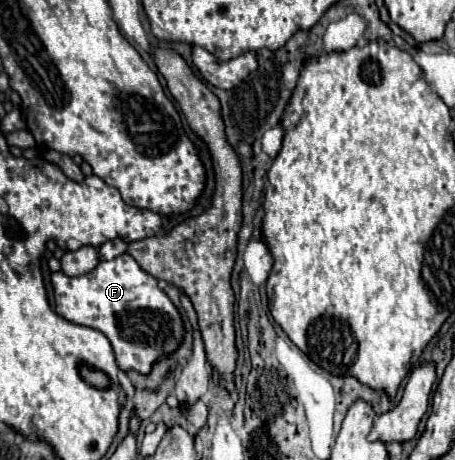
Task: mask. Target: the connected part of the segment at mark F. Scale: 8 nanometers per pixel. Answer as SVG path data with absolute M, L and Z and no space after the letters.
M123 253L111 261L101 261L93 271L67 277L63 271L51 275L55 291L55 311L67 321L101 331L113 345L117 365L123 371L149 375L153 365L173 355L185 337L183 319L173 301L159 287L157 279L145 273L139 263Z

